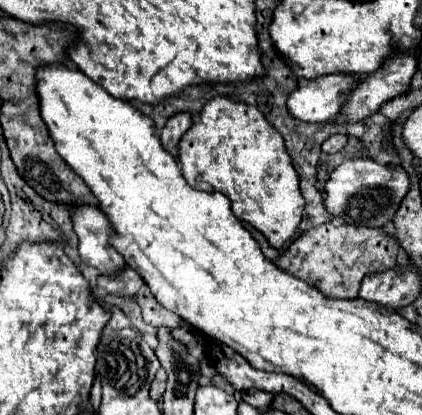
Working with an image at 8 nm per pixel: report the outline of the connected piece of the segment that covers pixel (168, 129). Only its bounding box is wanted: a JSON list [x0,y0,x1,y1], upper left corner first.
[160,112,192,158]

